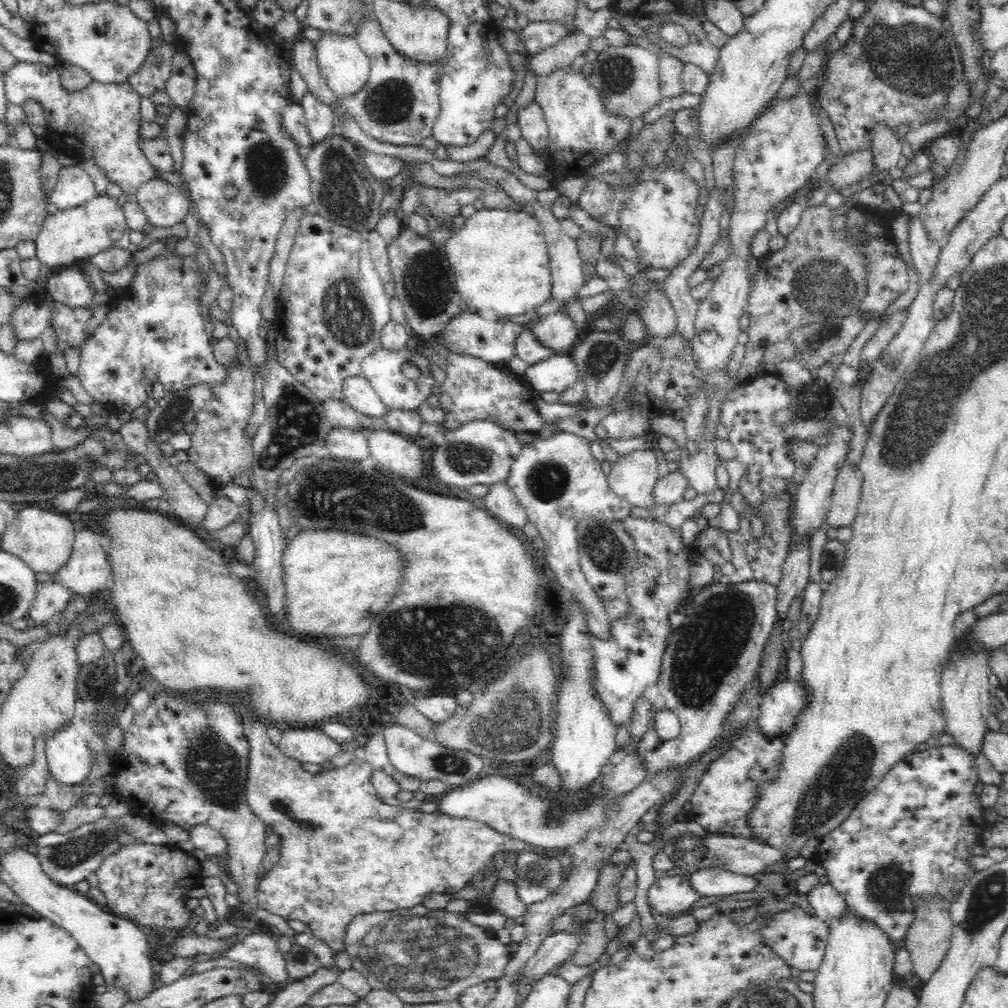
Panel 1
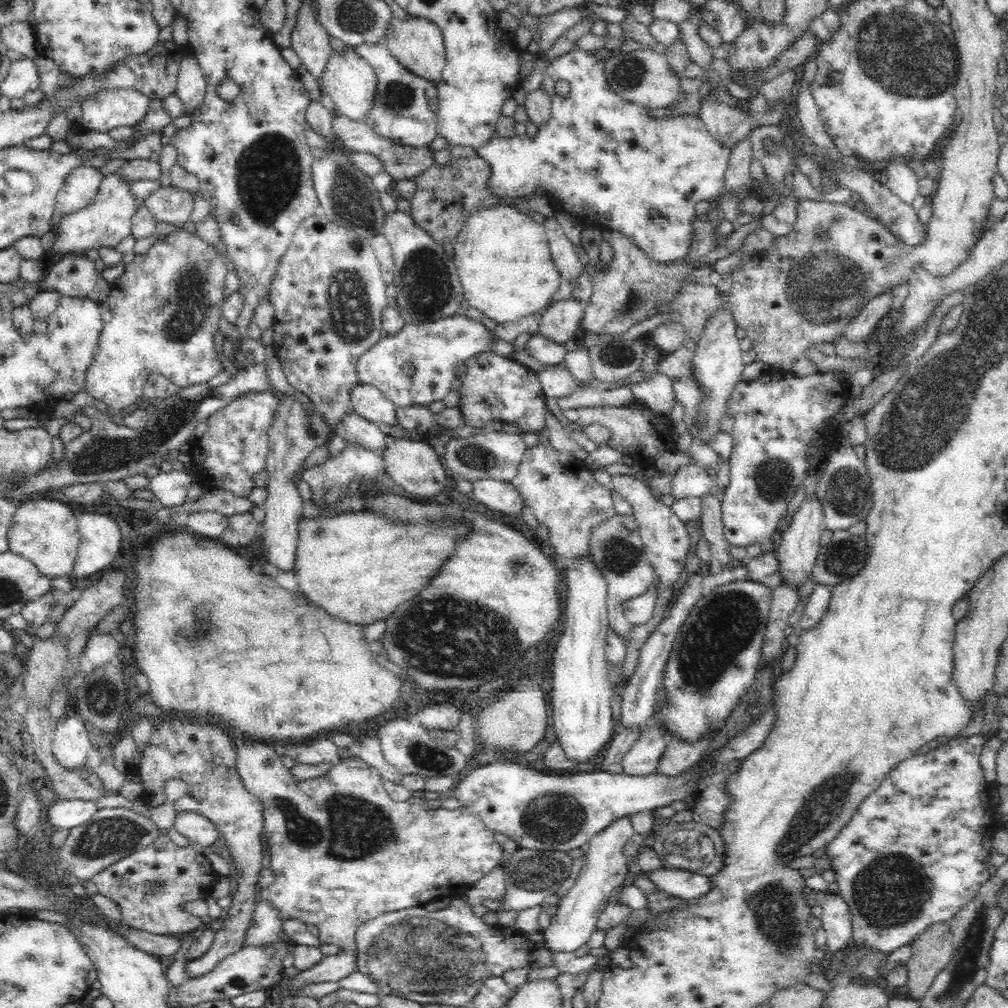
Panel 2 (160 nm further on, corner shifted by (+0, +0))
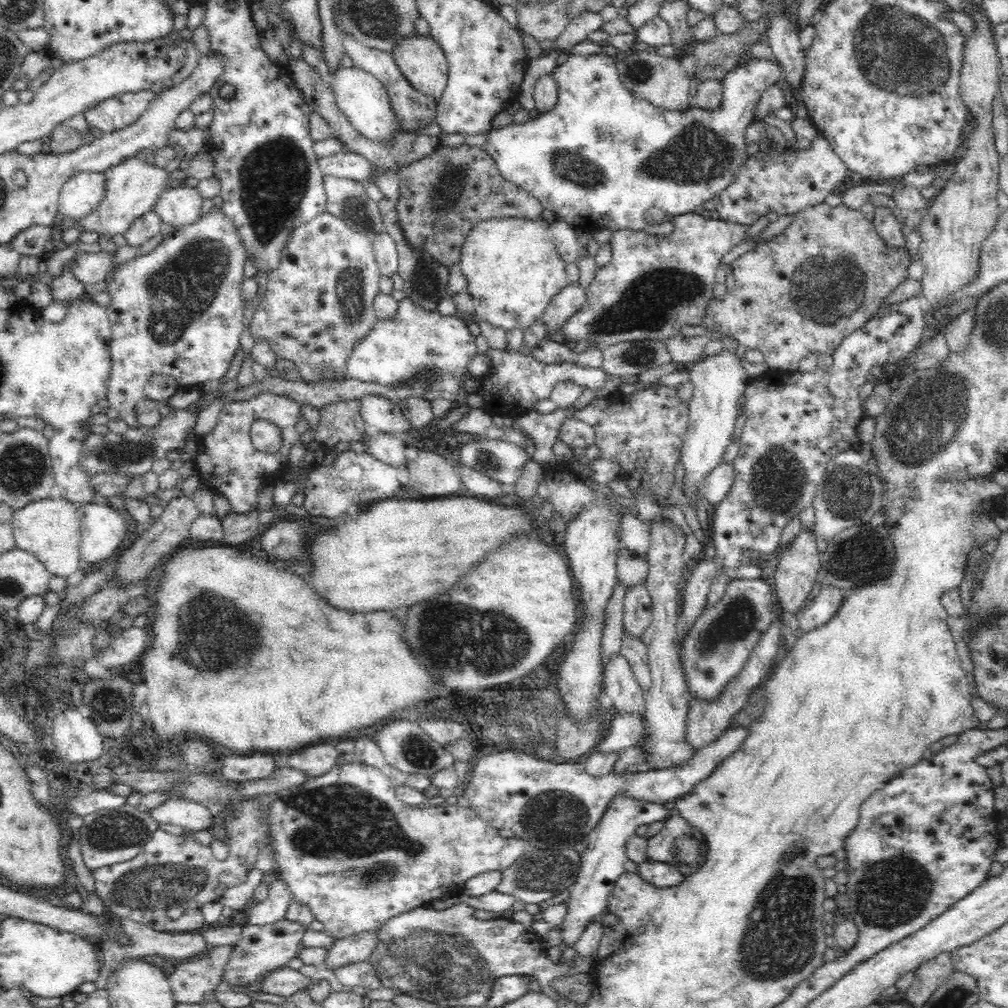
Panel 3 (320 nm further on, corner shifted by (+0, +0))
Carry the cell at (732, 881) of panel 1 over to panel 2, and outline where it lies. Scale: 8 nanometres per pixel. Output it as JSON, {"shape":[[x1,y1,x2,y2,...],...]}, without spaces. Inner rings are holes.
{"shape":[[660,866,644,873,658,890,684,899,700,898,712,888,708,876,698,874,696,871,666,869]]}

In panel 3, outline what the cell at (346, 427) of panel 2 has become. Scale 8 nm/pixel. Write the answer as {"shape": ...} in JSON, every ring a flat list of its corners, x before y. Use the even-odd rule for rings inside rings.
{"shape":[[386,433,372,435,368,440,368,450,374,458,394,468,406,468,405,450,408,448,404,438,396,438]]}

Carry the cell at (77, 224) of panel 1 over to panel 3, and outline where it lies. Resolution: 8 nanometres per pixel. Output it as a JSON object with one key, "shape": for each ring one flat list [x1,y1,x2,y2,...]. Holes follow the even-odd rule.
{"shape":[[137,153,124,162,103,172,106,181,106,194,91,214,77,220,76,224,80,225,86,232,97,232,104,234,104,237,112,239,115,234,124,234,126,230,144,214,154,210,153,206,158,202,160,195,166,189,170,188,171,172,165,167,159,168,152,162,146,162,142,155]]}

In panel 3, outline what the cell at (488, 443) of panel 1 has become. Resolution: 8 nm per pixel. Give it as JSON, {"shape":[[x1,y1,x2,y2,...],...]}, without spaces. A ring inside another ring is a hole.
{"shape":[[482,438,460,448,461,464,505,485,515,484,526,460,526,450,500,439]]}

